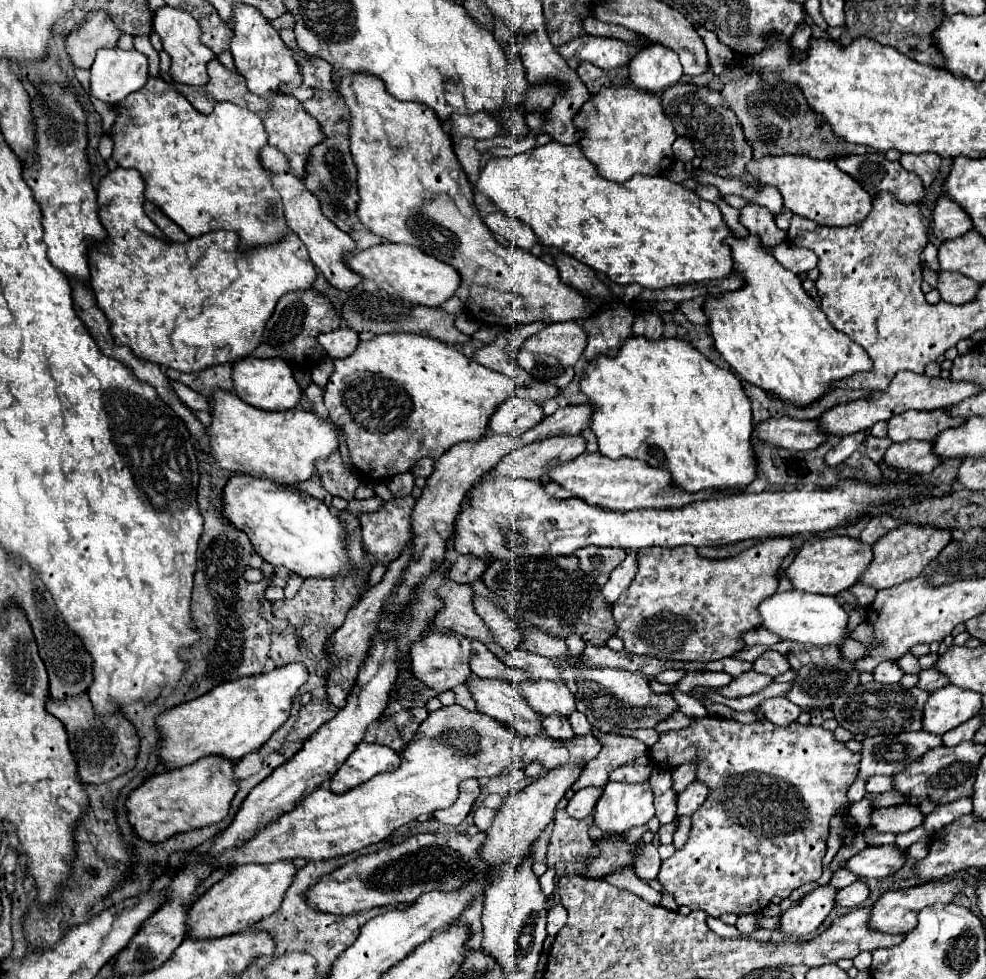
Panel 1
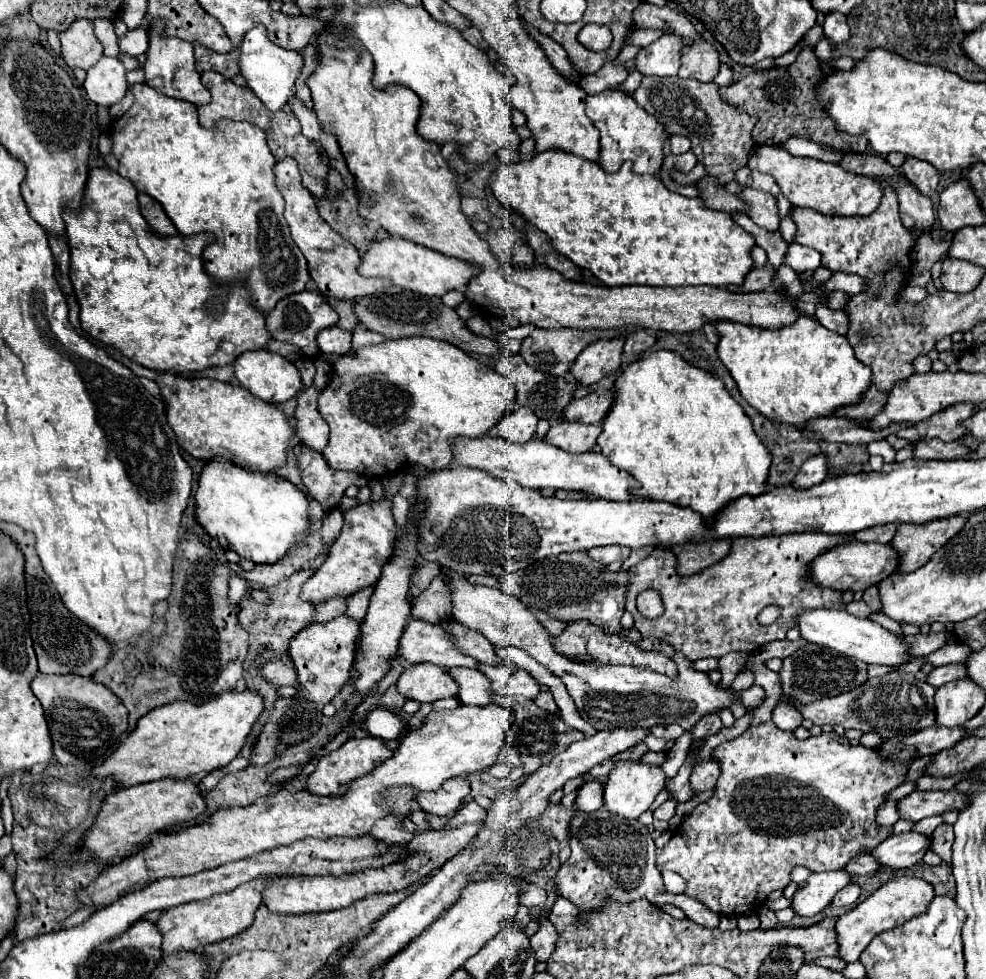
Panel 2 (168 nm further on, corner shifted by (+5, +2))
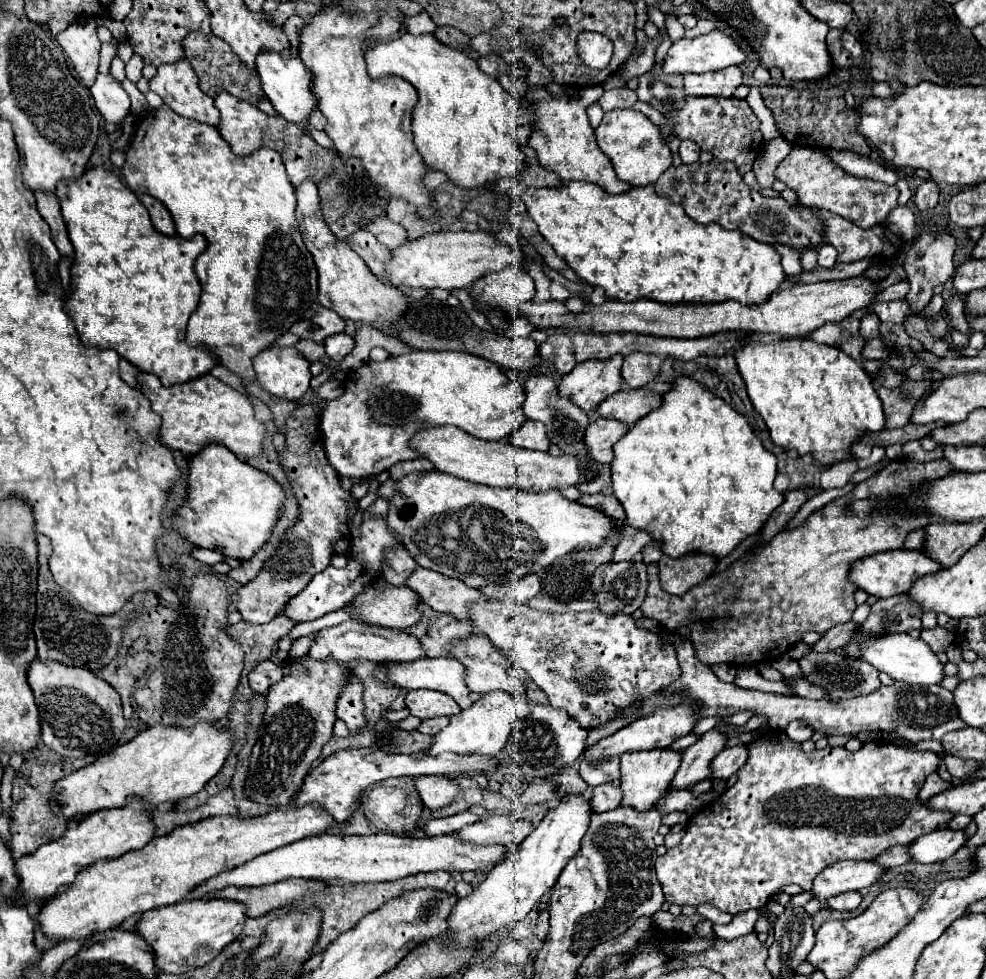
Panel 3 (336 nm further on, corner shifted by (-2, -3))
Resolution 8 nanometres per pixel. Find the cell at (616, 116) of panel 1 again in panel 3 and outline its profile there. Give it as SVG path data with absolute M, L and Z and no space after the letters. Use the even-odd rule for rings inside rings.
M612 109L604 113L602 123L596 129L598 147L610 157L616 175L632 185L654 183L660 173L672 165L672 155L664 143L658 127L640 111L634 109Z

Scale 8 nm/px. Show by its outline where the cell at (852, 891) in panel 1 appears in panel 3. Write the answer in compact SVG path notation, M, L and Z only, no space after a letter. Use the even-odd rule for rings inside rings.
M848 891L828 901L830 909L836 909L836 911L854 911L860 903L862 903L862 895L858 891Z

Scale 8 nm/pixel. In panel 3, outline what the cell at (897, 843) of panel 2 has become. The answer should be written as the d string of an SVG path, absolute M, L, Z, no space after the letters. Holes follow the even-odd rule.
M936 829L928 835L920 835L908 845L908 855L916 863L940 863L952 857L964 845L964 833L952 829Z

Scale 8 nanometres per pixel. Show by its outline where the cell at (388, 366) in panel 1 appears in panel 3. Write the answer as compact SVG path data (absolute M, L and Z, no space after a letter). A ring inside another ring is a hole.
M412 349L410 353L388 357L386 361L368 361L352 371L350 377L352 379L346 379L344 393L326 403L320 421L328 463L340 477L370 477L388 471L400 461L418 459L420 455L410 447L410 441L422 429L454 425L472 437L500 441L510 437L524 423L524 387L508 379L498 365L470 353Z

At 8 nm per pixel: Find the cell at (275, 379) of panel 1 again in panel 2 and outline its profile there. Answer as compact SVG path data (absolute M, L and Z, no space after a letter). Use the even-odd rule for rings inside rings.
M255 350L255 352L245 352L235 360L235 376L239 380L239 384L249 390L253 396L261 398L263 402L269 404L279 404L279 402L287 402L291 398L295 398L301 390L303 390L303 382L301 382L301 374L295 368L293 362L289 362L287 358L269 352L269 350Z

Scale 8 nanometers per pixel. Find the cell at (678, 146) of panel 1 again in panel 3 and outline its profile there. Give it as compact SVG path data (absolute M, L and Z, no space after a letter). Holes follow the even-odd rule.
M682 141L680 145L682 163L696 163L698 157L700 157L700 147L694 141Z

